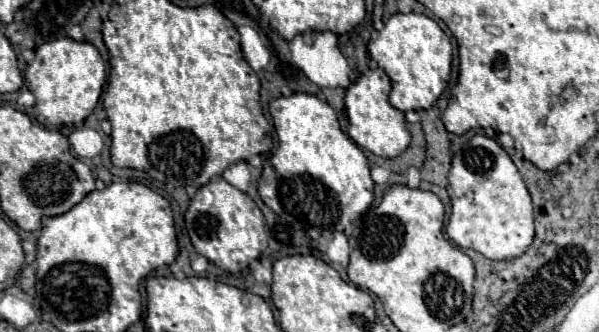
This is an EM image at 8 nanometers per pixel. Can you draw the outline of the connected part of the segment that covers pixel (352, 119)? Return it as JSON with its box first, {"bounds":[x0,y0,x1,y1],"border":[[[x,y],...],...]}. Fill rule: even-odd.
{"bounds":[345,67,411,157],"border":[[[379,67],[369,69],[357,81],[353,81],[351,87],[345,89],[345,111],[349,117],[347,133],[359,147],[369,149],[379,157],[397,157],[411,143],[405,117],[399,109],[395,109],[389,103],[389,93],[391,93],[391,79]]]}

